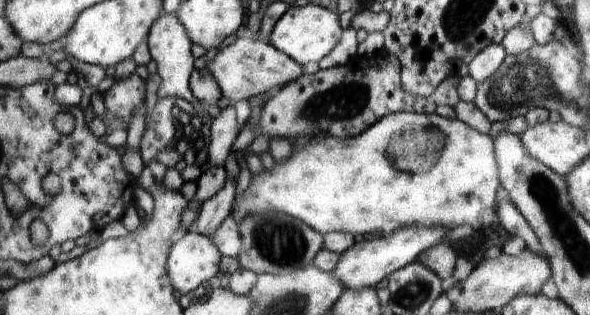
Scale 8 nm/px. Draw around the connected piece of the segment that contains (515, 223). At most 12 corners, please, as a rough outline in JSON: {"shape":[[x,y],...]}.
{"shape":[[512,201],[495,208],[497,222],[522,237],[532,253],[545,255],[532,227]]}

